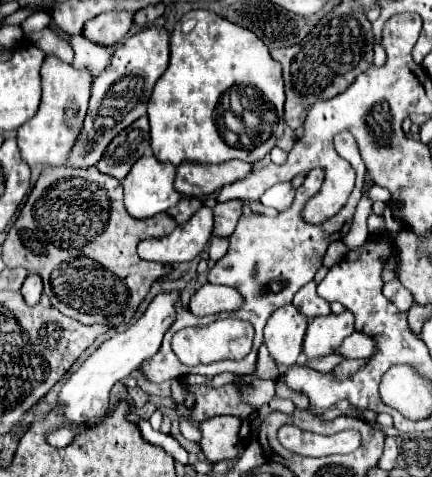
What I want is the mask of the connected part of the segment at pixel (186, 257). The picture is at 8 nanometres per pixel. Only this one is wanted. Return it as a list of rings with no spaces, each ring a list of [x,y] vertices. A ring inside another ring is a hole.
[[[201,207],[187,223],[177,225],[171,235],[139,243],[139,257],[157,263],[181,263],[195,259],[207,245],[213,231],[213,211]]]

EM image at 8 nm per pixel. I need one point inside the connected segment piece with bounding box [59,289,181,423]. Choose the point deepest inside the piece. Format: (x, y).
(86, 394)

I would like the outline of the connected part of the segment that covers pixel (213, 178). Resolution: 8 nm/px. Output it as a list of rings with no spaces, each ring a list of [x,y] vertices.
[[[237,159],[221,165],[181,163],[177,167],[175,189],[187,197],[205,197],[217,193],[225,185],[245,179],[251,171],[253,171],[251,163]]]

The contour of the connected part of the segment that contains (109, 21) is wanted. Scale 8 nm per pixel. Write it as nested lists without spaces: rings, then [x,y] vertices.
[[[107,11],[107,13],[99,13],[97,17],[89,19],[83,29],[81,35],[85,39],[91,39],[95,45],[105,47],[105,49],[113,49],[117,45],[117,41],[123,41],[133,25],[133,11]]]

